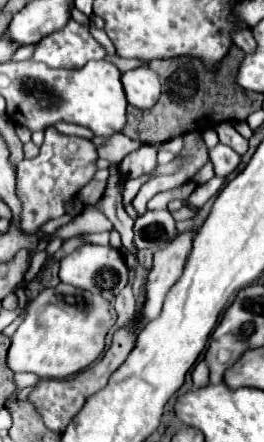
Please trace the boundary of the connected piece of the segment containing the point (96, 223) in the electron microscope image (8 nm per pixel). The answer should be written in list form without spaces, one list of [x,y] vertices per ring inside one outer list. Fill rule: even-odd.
[[[86,208],[70,224],[58,228],[48,240],[72,238],[72,236],[78,236],[78,234],[88,234],[88,232],[110,232],[110,230],[114,230],[114,224],[106,216],[102,216],[102,212],[98,212],[96,208]]]

